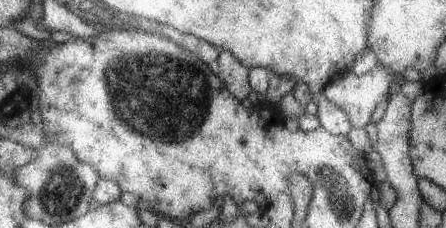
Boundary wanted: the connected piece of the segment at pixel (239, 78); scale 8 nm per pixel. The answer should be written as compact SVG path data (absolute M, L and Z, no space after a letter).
M224 51L224 57L220 57L214 67L236 97L243 100L252 93L251 71L232 51Z

